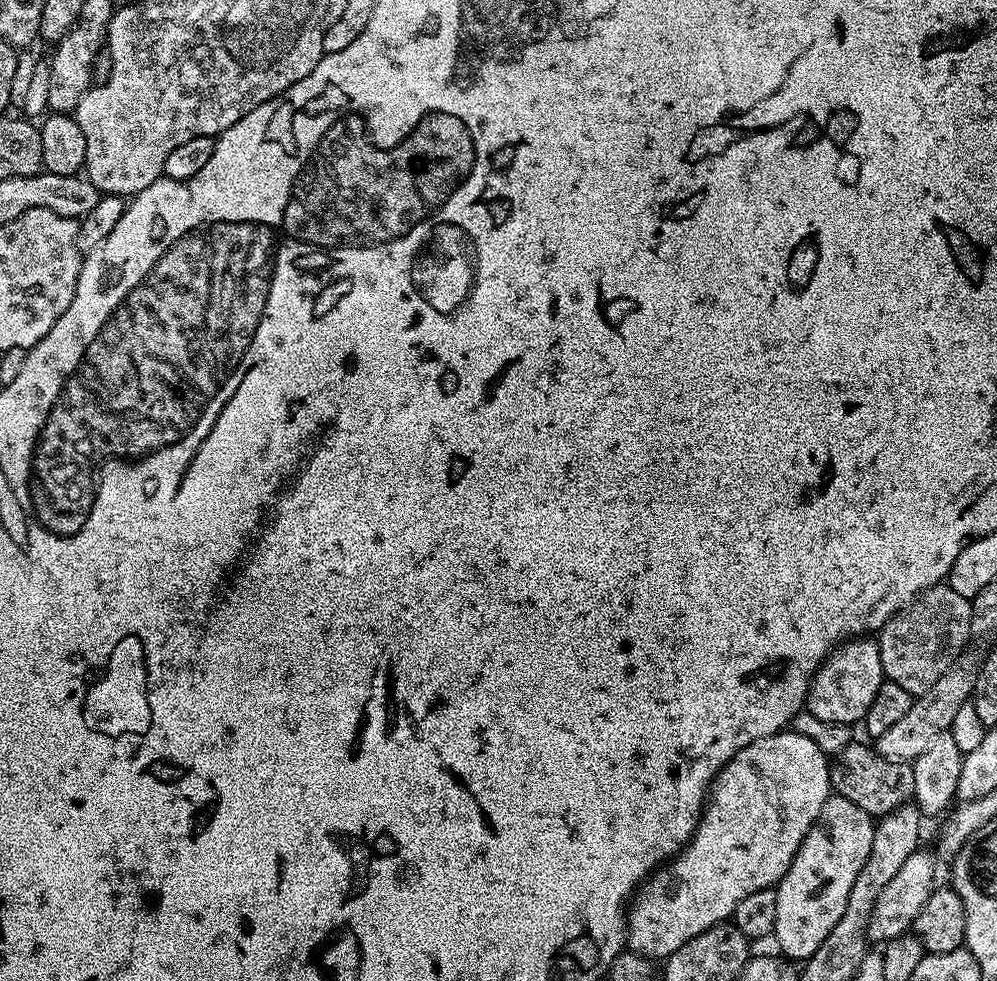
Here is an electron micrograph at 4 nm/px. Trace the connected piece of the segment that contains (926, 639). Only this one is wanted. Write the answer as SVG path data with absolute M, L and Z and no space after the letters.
M947 583L935 584L895 612L880 629L878 643L884 675L913 698L918 697L954 667L972 635L971 600L962 598Z

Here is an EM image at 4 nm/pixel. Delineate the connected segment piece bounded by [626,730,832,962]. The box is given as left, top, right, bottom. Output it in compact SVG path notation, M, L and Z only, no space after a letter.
M791 730L776 732L750 742L717 774L708 789L700 825L692 839L663 866L649 875L636 889L626 908L626 944L631 951L653 962L663 961L716 924L732 920L734 910L746 894L754 890L775 888L790 870L804 835L814 826L822 806L832 792L829 757L810 738Z

